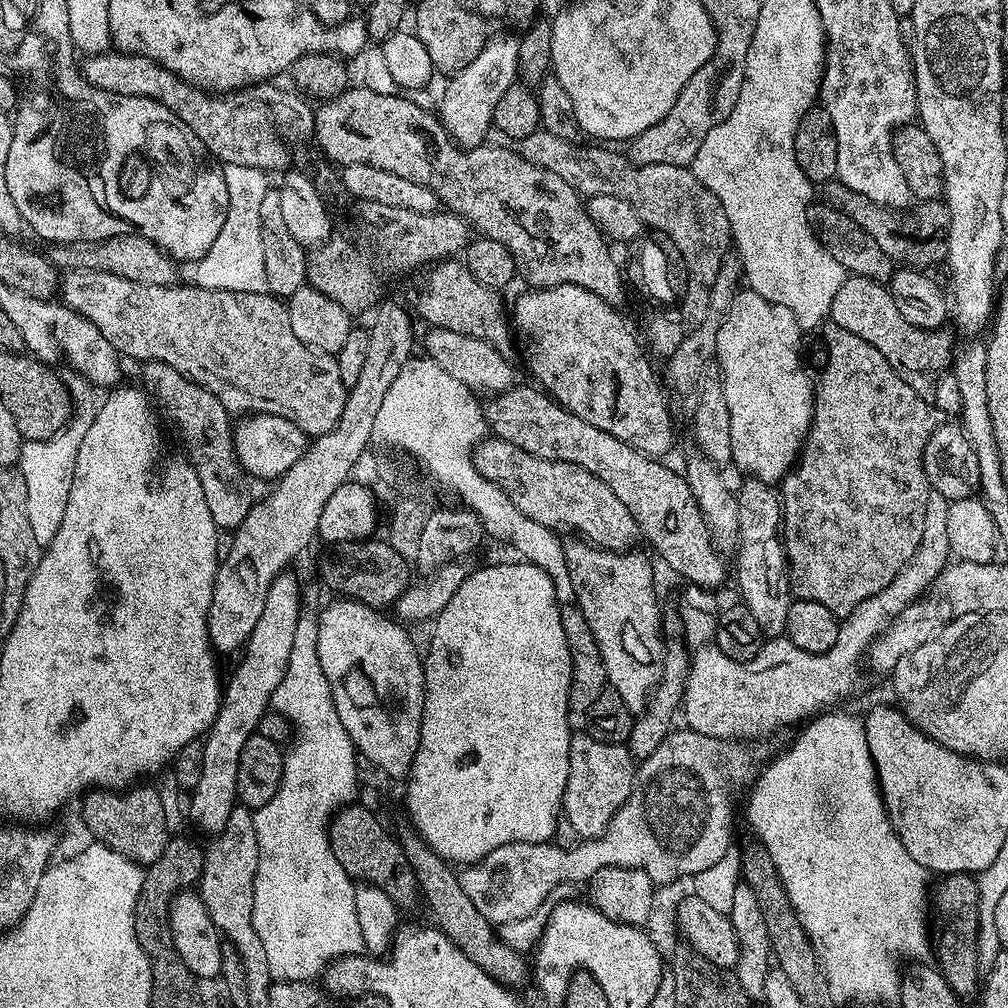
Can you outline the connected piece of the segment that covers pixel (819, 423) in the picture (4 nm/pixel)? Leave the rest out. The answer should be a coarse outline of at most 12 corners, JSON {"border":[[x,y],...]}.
{"border":[[833,327],[784,477],[798,600],[912,563],[942,414]]}

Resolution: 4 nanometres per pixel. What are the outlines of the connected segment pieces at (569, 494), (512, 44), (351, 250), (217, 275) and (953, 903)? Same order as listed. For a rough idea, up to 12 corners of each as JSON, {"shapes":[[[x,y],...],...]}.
{"shapes":[[[495,438],[472,451],[528,520],[605,552],[635,549],[636,520],[582,466]],[[497,31],[445,83],[440,123],[460,147],[489,139],[518,80],[519,35]],[[369,200],[376,252],[329,238],[307,283],[350,314],[377,307],[384,276],[455,257],[468,221]],[[223,165],[230,202],[195,283],[268,292],[263,171]],[[976,876],[934,888],[935,963],[960,998],[982,980]]]}

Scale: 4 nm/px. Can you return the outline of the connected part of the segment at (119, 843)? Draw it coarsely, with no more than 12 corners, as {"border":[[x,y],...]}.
{"border":[[159,787],[83,793],[97,844],[134,863],[170,839]]}

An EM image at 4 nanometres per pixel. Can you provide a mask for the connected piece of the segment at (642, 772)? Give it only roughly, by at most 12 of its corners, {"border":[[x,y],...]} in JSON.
{"border":[[673,730],[595,840],[459,869],[494,926],[606,866],[657,886],[729,855],[747,743]]}

